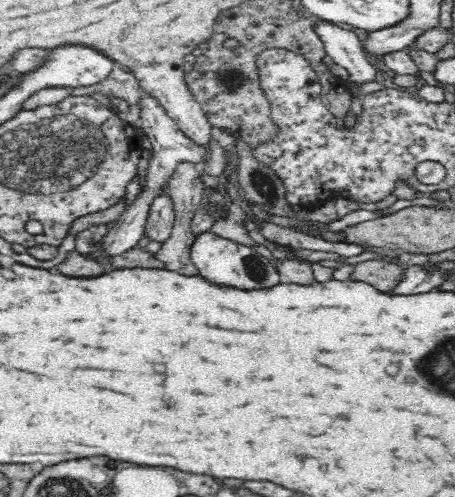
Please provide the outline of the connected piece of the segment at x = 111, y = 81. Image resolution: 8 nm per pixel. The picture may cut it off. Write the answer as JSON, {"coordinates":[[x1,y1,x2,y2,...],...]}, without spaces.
{"coordinates":[[117,66,106,79,94,85,72,88,72,93,69,96,94,95,94,93,102,93,108,95,108,97,118,97,118,99,124,99,132,105,140,103,144,94,139,88,137,79,130,72]]}

